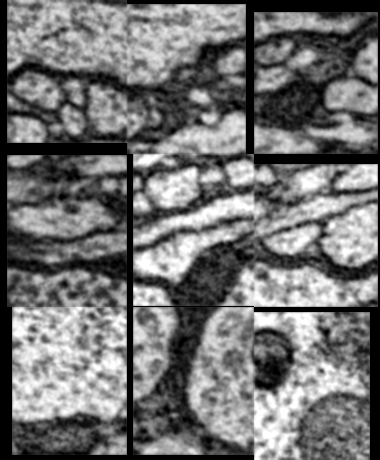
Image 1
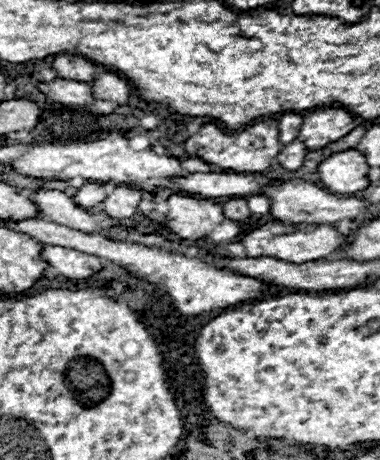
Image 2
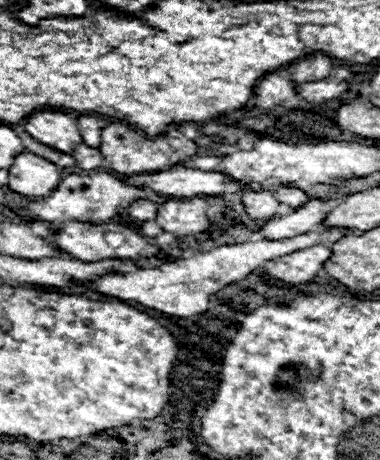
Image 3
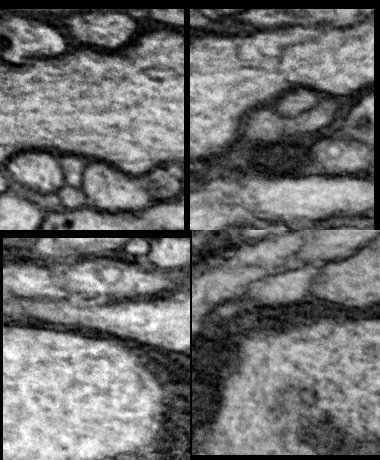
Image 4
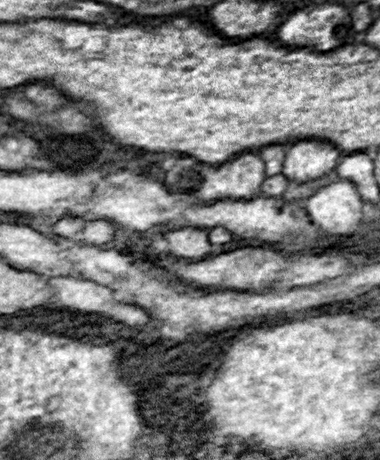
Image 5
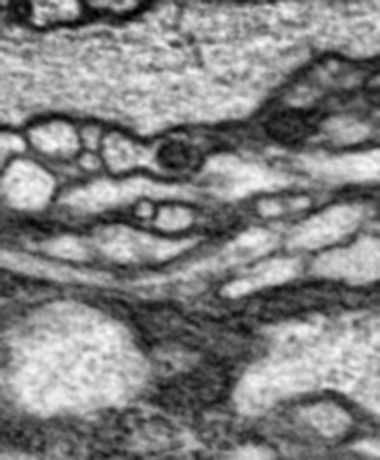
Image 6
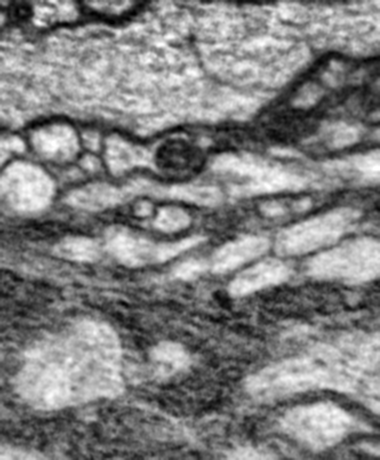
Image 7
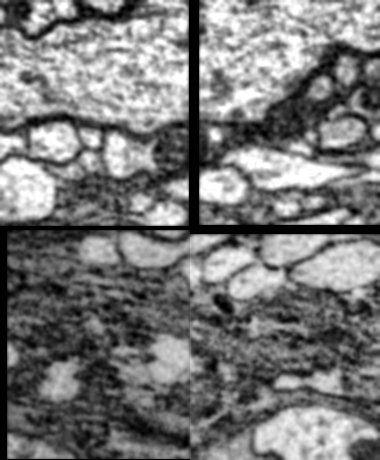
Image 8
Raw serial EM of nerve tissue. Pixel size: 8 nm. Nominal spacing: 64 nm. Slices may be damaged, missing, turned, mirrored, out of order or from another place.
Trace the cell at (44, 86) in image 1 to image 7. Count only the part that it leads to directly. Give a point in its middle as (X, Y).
(59, 144)

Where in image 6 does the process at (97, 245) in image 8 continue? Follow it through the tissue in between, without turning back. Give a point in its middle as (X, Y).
(68, 246)

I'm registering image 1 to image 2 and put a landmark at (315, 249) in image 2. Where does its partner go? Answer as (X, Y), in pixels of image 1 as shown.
(51, 226)

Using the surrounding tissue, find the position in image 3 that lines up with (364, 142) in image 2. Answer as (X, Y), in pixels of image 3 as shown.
(15, 142)

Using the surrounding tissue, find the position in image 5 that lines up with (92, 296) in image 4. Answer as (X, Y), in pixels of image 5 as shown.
(266, 285)

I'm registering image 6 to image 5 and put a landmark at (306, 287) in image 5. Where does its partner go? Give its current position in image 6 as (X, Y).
(58, 262)

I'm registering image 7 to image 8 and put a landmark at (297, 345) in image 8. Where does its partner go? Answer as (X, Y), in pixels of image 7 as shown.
(297, 341)

